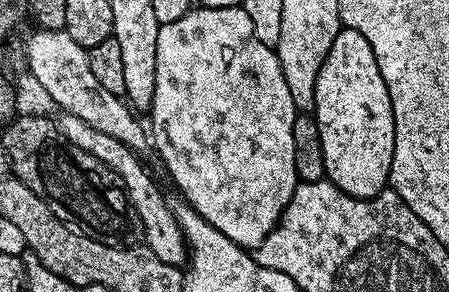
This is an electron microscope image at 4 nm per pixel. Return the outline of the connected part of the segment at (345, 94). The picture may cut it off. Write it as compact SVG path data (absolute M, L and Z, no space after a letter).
M343 27L342 31L336 34L336 42L332 42L332 50L328 50L316 78L316 98L312 115L320 130L320 146L324 146L325 179L344 190L344 194L361 200L368 200L383 191L390 179L394 153L394 119L388 90L376 62L376 54L372 54L372 46L368 46L368 38L364 38L364 34L348 27Z

